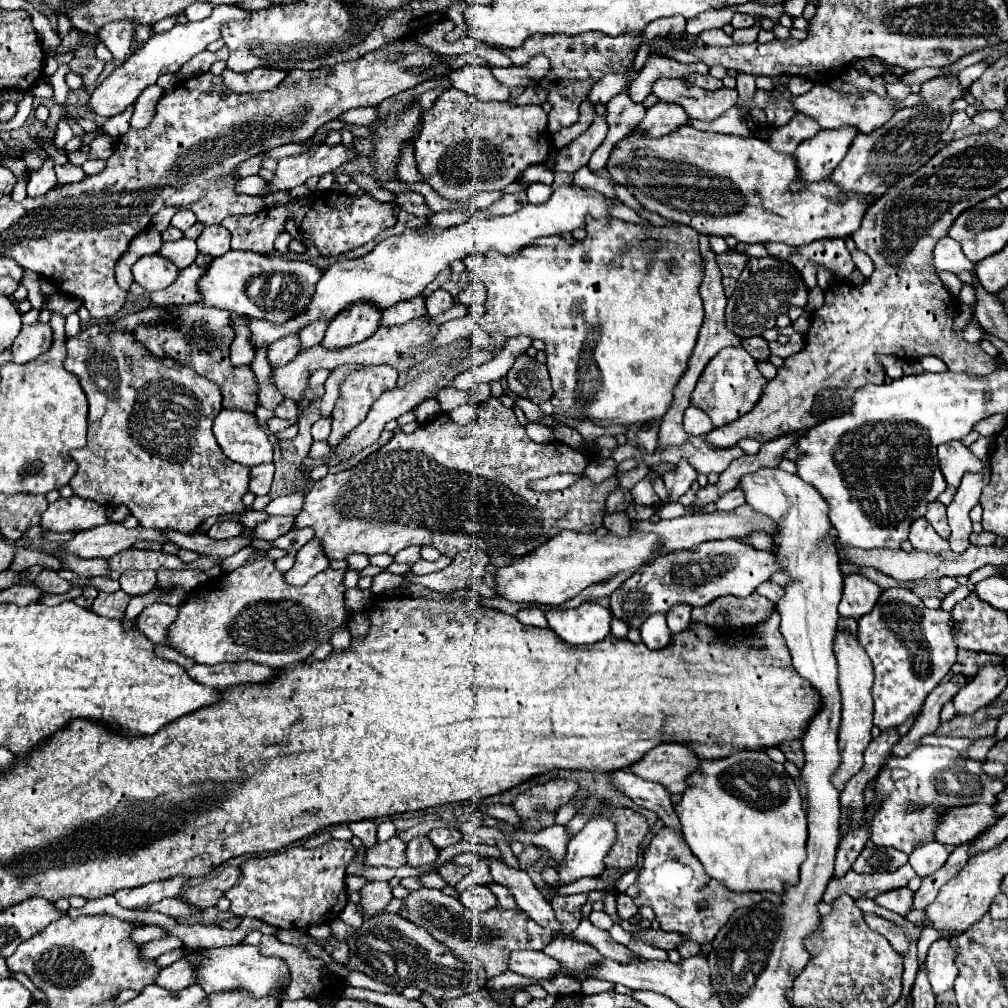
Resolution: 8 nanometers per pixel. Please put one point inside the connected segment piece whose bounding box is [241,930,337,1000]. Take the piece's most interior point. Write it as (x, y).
(307, 974)

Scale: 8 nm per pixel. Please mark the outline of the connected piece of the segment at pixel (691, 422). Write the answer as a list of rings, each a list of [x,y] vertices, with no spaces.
[[[691,404],[683,414],[683,428],[689,436],[705,436],[707,432],[713,430],[713,424],[711,418],[701,408],[695,408]]]

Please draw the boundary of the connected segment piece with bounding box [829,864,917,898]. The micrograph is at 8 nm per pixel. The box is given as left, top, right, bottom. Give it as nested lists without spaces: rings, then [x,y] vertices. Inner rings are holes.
[[[911,864],[901,866],[897,872],[875,872],[875,874],[857,874],[847,872],[843,878],[831,878],[829,894],[849,894],[853,898],[875,898],[881,892],[907,886],[915,878]]]

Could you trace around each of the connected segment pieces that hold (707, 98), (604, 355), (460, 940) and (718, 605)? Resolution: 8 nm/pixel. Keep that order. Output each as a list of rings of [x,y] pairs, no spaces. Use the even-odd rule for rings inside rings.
[[[667,76],[653,84],[653,94],[659,100],[683,106],[687,114],[697,120],[713,120],[733,108],[737,100],[737,90],[723,86],[721,90],[709,92],[695,86],[687,86],[685,80],[671,80]]]
[[[587,216],[587,228],[585,230],[587,230],[587,238],[583,242],[575,242],[575,244],[565,242],[561,236],[547,236],[547,238],[537,240],[531,246],[527,246],[521,252],[511,254],[511,256],[497,254],[497,252],[487,254],[485,264],[477,272],[477,278],[487,288],[487,304],[485,304],[487,312],[485,312],[483,318],[479,318],[479,328],[483,328],[485,332],[503,332],[507,336],[525,334],[525,336],[531,336],[531,338],[541,338],[545,342],[547,368],[549,368],[551,384],[553,384],[553,392],[555,392],[553,398],[551,398],[551,404],[555,406],[557,416],[563,414],[567,418],[593,420],[597,424],[607,424],[611,420],[615,424],[635,424],[635,422],[647,422],[647,420],[663,418],[667,414],[667,408],[671,408],[675,384],[679,382],[679,378],[687,370],[687,362],[689,362],[691,352],[697,344],[699,328],[703,324],[703,302],[701,302],[701,296],[699,296],[699,282],[703,278],[701,254],[699,254],[699,234],[693,228],[683,226],[683,224],[675,224],[675,222],[669,222],[663,228],[651,226],[651,228],[645,230],[645,228],[631,224],[631,222],[625,222],[625,220],[617,220],[617,218],[595,220],[591,216]],[[645,238],[655,238],[663,244],[657,250],[637,248],[639,242],[645,240]]]
[[[421,888],[417,892],[411,892],[405,898],[407,910],[401,912],[403,918],[411,920],[413,924],[429,930],[429,934],[451,948],[457,958],[461,958],[467,964],[477,964],[485,968],[487,978],[493,978],[507,970],[507,958],[511,950],[543,950],[549,940],[553,938],[549,928],[537,926],[529,916],[517,914],[513,910],[503,910],[501,906],[495,906],[487,912],[471,912],[461,904],[459,898],[447,896],[441,890],[429,890]]]
[[[751,594],[747,598],[739,596],[721,596],[703,608],[693,608],[691,620],[703,622],[711,628],[741,628],[755,626],[767,620],[773,614],[775,606],[767,598],[759,594]]]

